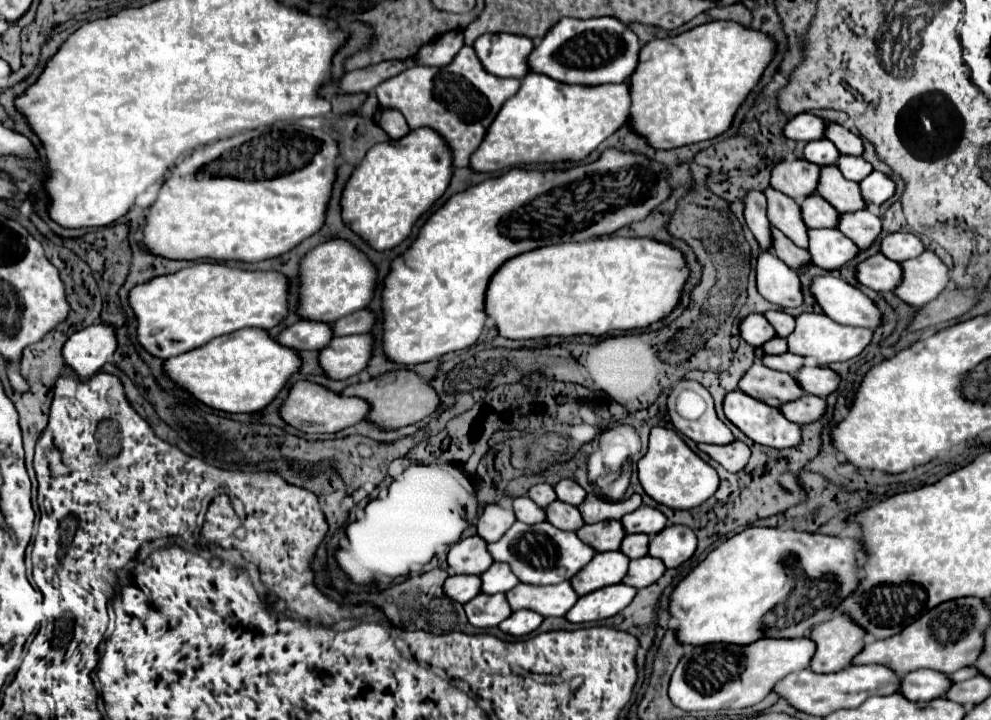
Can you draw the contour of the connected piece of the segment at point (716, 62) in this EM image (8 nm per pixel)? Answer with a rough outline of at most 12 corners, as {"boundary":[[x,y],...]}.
{"boundary":[[732,21],[652,39],[628,79],[654,149],[714,139],[774,45]]}

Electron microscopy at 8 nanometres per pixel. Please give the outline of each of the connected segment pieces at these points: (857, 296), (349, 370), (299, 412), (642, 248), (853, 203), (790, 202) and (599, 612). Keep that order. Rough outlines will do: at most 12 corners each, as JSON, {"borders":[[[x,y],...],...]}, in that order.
{"borders":[[[832,275],[814,277],[810,293],[838,323],[882,325],[864,293]],[[334,337],[318,355],[328,379],[366,369],[372,337]],[[298,381],[278,409],[304,433],[338,433],[368,413],[340,397]],[[652,239],[544,245],[490,277],[500,337],[644,329],[680,301]],[[822,167],[816,193],[838,213],[866,209],[858,183]],[[772,187],[764,191],[770,225],[806,249],[800,205]],[[624,583],[580,597],[566,613],[570,623],[590,623],[620,613],[636,589]]]}

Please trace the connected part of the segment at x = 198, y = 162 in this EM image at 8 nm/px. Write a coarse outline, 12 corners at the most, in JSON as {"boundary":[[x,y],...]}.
{"boundary":[[330,131],[196,149],[148,207],[164,259],[258,263],[314,235]]}

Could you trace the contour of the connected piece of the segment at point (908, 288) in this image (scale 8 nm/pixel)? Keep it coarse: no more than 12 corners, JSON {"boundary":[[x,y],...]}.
{"boundary":[[930,251],[902,261],[894,297],[910,307],[936,299],[946,265]]}

